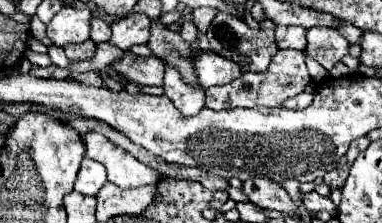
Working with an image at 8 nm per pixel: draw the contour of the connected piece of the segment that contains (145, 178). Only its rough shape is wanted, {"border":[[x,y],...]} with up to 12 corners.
{"border":[[86,132],[86,158],[104,164],[118,188],[156,184],[160,174]]}

